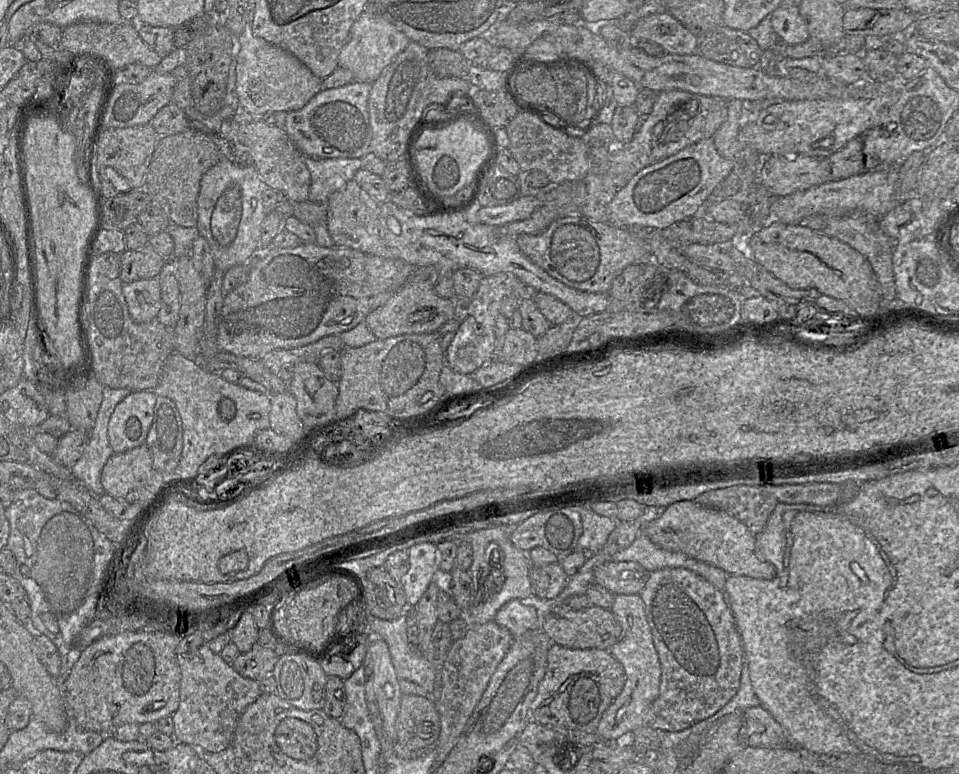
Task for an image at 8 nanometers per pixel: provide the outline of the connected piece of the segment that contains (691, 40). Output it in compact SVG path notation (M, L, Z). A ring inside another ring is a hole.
M667 11L651 14L640 19L632 28L630 34L634 41L652 41L659 44L668 54L690 55L698 50L698 36Z

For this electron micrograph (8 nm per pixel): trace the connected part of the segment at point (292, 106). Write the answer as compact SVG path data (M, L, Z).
M251 23L245 24L237 40L240 51L236 65L236 93L240 109L246 116L298 111L323 89L322 80L294 55L254 35Z

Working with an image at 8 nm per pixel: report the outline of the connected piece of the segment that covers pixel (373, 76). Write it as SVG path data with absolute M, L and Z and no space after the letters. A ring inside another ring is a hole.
M364 10L352 25L347 41L341 48L338 67L351 71L354 82L372 84L409 42L407 36L393 24L371 10Z

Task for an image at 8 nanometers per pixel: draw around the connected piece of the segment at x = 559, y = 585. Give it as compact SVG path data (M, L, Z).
M560 563L530 568L533 594L541 599L554 599L564 589L568 576Z

